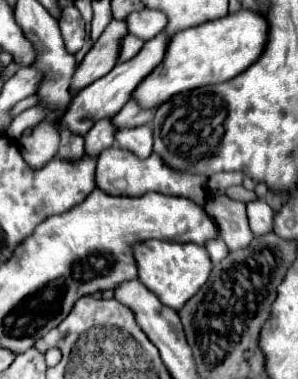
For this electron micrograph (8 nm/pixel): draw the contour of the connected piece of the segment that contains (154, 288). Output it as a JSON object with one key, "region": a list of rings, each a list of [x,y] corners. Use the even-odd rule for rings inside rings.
{"region":[[[146,241],[134,247],[134,257],[138,261],[140,281],[168,307],[180,309],[194,293],[200,291],[204,281],[208,281],[212,271],[212,261],[206,247],[196,243],[170,243],[170,241]]]}

